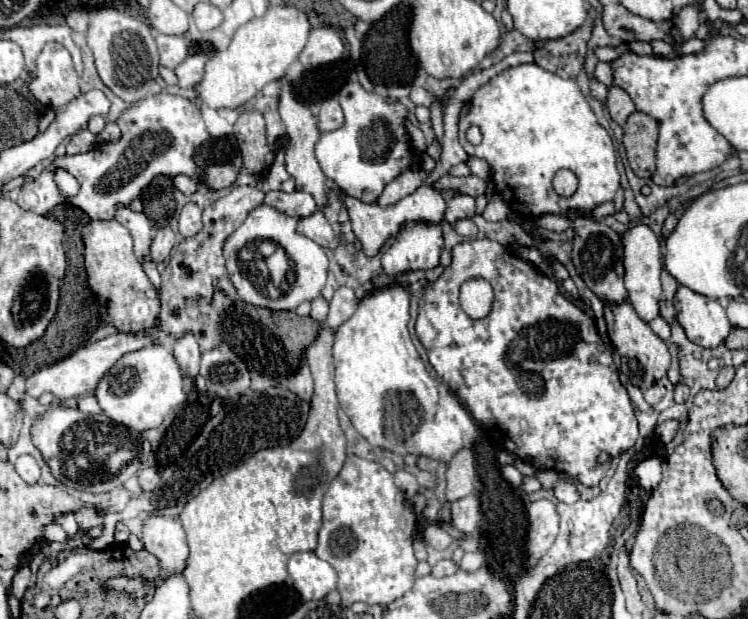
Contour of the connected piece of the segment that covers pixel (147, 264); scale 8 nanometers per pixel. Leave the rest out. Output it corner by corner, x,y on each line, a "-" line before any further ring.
142,260
142,268
144,268
144,272
146,272
146,276
152,280
152,284
156,286
156,288
160,288
160,272
158,272
158,266
154,264
154,262
150,262
150,260

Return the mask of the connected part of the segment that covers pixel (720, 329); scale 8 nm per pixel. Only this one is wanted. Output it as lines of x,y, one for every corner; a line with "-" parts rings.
686,286
678,288
674,296
674,308
676,320
684,328
688,340
702,348
720,346
732,330
726,308
718,300
696,294

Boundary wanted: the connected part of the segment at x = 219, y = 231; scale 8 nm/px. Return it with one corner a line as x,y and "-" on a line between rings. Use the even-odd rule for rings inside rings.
234,186
230,190
230,194
218,198
212,206
208,206
204,210
204,228
192,236
186,238
174,252
174,256
170,258
168,266
162,270
162,290
160,290
160,300
162,300
162,308
160,308
160,326
166,334
178,338
186,332
194,332
194,336
198,336
200,348
202,350
210,350
214,348
214,344
220,344
220,328
218,328
218,320
222,316
222,312
232,306
238,300
236,288
232,286
228,272
224,268
224,256
222,256
222,244
226,240
226,236
230,236
230,232
234,232
234,228
238,228
238,224
242,224
242,220
248,216
250,210
254,210
256,206
260,206
264,200
264,192
258,186

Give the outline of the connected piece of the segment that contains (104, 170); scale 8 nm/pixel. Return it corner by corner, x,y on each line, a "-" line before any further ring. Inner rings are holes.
160,92
132,104
126,112
122,112
116,122
122,130
120,140
100,142
94,150
84,154
58,156
44,168
44,172
36,180
22,186
20,196
16,200
18,206
36,214
46,214
56,204
68,202
68,198
64,200
64,196
60,194
58,184
54,180
54,174
60,168
70,172
80,184
80,192
70,198
70,204
82,208
92,220
112,220
116,204
130,204
134,198
140,196
142,188
148,186
158,174
170,178
186,174
198,182
204,182
206,174
200,166
196,166
194,156
196,150
210,138
210,134
204,126
202,112
196,102

